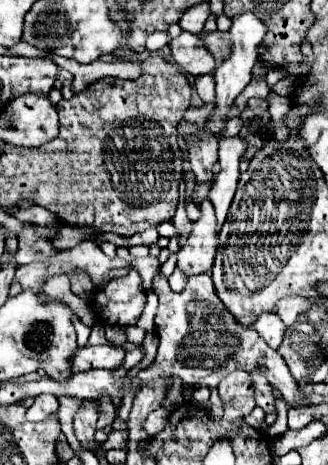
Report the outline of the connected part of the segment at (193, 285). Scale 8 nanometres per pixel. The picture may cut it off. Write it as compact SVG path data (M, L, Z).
M157 273L157 277L153 279L153 287L159 297L159 309L155 315L155 331L159 337L159 345L153 364L137 375L142 382L152 381L153 377L159 375L177 375L187 385L217 387L219 381L231 371L253 371L253 367L261 363L265 367L269 383L273 387L281 385L283 399L289 405L297 405L297 401L303 399L303 395L299 393L299 385L287 371L287 365L283 363L281 355L269 349L265 341L253 331L253 327L239 323L239 319L229 313L229 309L217 297L211 275L193 275L189 277L187 287L181 293L175 293L171 291L167 279Z

